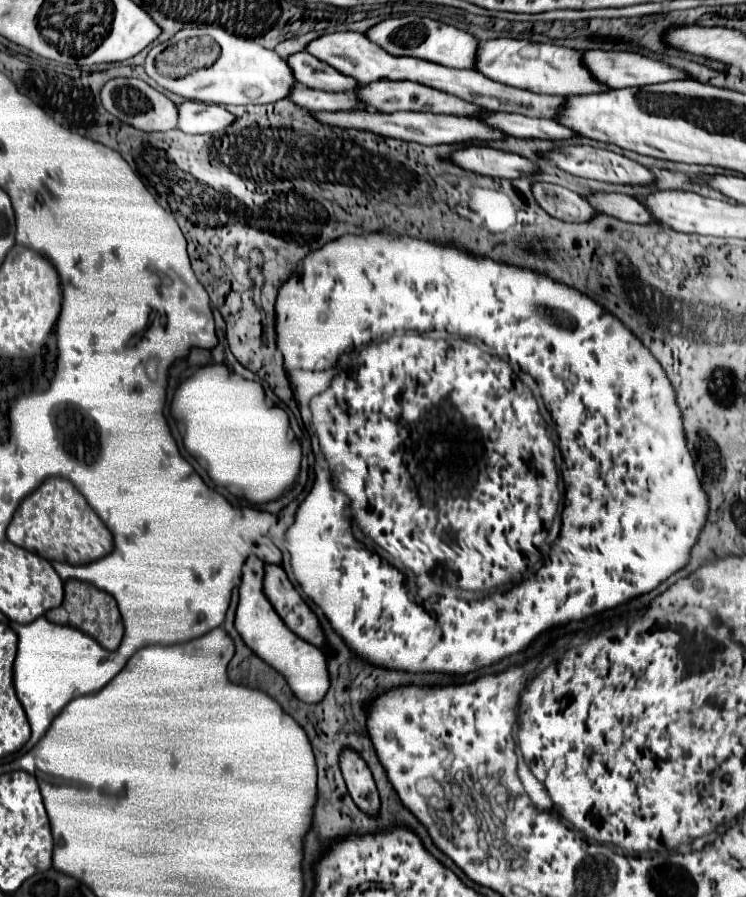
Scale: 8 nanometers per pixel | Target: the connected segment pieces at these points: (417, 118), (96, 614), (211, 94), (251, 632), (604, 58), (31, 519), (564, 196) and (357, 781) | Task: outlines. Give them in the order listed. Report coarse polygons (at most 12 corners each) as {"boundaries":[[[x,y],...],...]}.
{"boundaries":[[[319,111],[329,127],[421,145],[503,139],[471,117]],[[65,581],[65,601],[47,611],[115,651],[123,639],[117,601],[91,583]],[[219,27],[175,33],[211,35],[221,53],[161,87],[185,99],[275,103],[293,85],[275,51]],[[263,561],[243,565],[235,629],[315,703],[325,653],[297,637],[263,595]],[[583,51],[581,61],[611,89],[685,79],[633,51]],[[63,477],[19,503],[7,539],[49,561],[91,563],[109,529]],[[537,181],[531,191],[551,217],[585,221],[595,211],[565,187]],[[343,747],[339,769],[353,801],[379,811],[379,793],[365,759]]]}

